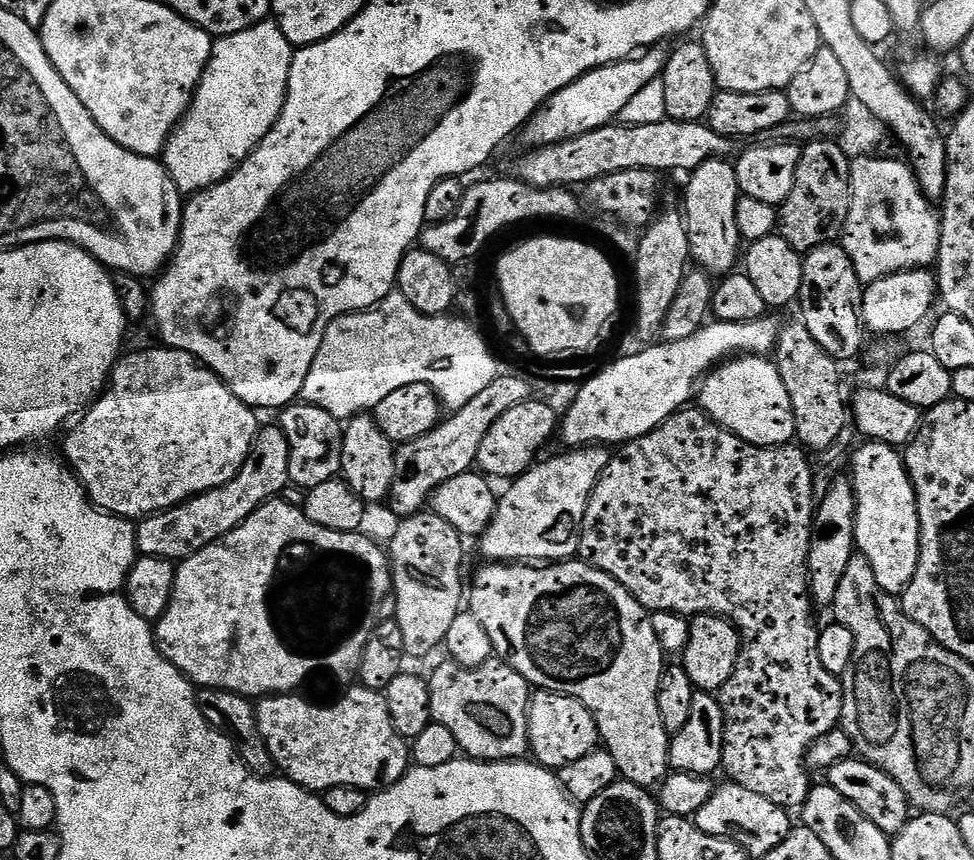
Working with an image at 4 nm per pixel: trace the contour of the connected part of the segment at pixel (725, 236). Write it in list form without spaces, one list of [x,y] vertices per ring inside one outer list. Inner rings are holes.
[[[713,158],[702,162],[702,166],[694,169],[687,180],[682,212],[692,251],[691,259],[695,263],[697,260],[700,263],[697,265],[709,276],[723,278],[737,267],[742,256],[742,241],[736,217],[736,207],[742,193],[735,167],[727,159]]]

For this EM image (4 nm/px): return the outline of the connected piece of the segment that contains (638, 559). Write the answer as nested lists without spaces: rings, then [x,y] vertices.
[[[685,406],[679,412],[674,413],[666,422],[662,422],[650,434],[646,434],[637,440],[627,441],[619,449],[620,452],[609,459],[606,470],[602,470],[602,474],[598,478],[598,482],[594,486],[592,496],[588,500],[586,506],[586,514],[582,518],[582,526],[580,527],[580,550],[578,553],[579,559],[584,563],[594,566],[598,570],[602,570],[606,574],[610,574],[610,578],[614,578],[622,586],[626,586],[628,593],[647,608],[649,613],[653,612],[677,612],[680,616],[689,618],[694,616],[722,616],[725,620],[735,626],[740,634],[740,653],[738,654],[738,662],[734,666],[734,674],[730,674],[730,678],[725,682],[722,691],[719,693],[718,699],[722,706],[722,714],[724,715],[724,763],[723,771],[728,771],[727,779],[733,784],[741,784],[746,786],[746,790],[754,790],[754,794],[762,794],[762,798],[770,798],[770,802],[774,802],[778,807],[785,810],[803,809],[806,798],[810,794],[810,790],[814,786],[814,780],[811,780],[810,769],[806,763],[808,748],[814,742],[818,742],[818,738],[822,738],[822,734],[833,732],[840,723],[840,715],[842,714],[842,706],[844,705],[844,686],[841,677],[830,674],[830,670],[826,670],[826,666],[822,666],[822,658],[818,658],[818,638],[820,637],[820,628],[816,620],[812,617],[814,613],[814,605],[811,596],[808,595],[808,555],[812,549],[812,526],[814,523],[814,513],[818,503],[818,492],[816,496],[816,488],[812,485],[812,468],[808,465],[809,453],[803,447],[797,446],[795,443],[781,444],[778,448],[759,448],[750,442],[746,442],[742,438],[738,438],[730,430],[726,430],[718,422],[714,422],[704,413],[699,407]]]

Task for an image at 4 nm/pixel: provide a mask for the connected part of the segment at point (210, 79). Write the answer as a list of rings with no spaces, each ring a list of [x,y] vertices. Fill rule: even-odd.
[[[271,19],[238,34],[219,37],[213,43],[212,56],[200,75],[192,105],[164,143],[162,163],[181,194],[195,194],[225,180],[260,145],[262,138],[270,134],[274,122],[278,122],[282,114],[293,55],[294,45]]]

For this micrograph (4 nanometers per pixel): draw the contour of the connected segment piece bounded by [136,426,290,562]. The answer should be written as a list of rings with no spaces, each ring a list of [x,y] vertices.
[[[279,426],[261,427],[256,433],[250,454],[230,482],[220,488],[194,496],[175,508],[153,512],[139,521],[136,530],[136,547],[140,556],[163,556],[165,560],[179,562],[198,550],[213,544],[230,530],[234,530],[251,512],[257,512],[263,504],[279,497],[284,487],[289,487],[288,463],[290,446],[286,434]]]

